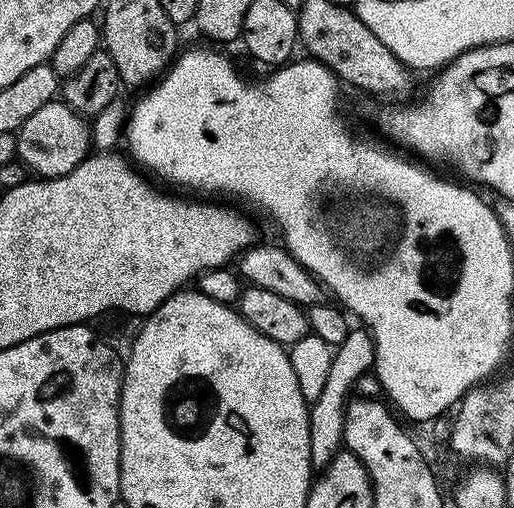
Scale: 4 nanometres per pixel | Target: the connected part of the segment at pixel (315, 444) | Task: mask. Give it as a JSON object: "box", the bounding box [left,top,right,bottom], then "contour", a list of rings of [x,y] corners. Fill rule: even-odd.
{"box":[310,326,375,470],"contour":[[[357,326],[348,331],[345,342],[332,353],[327,384],[318,400],[310,405],[310,460],[314,469],[322,470],[340,451],[344,432],[344,414],[353,384],[375,364],[375,343],[370,329]]]}

